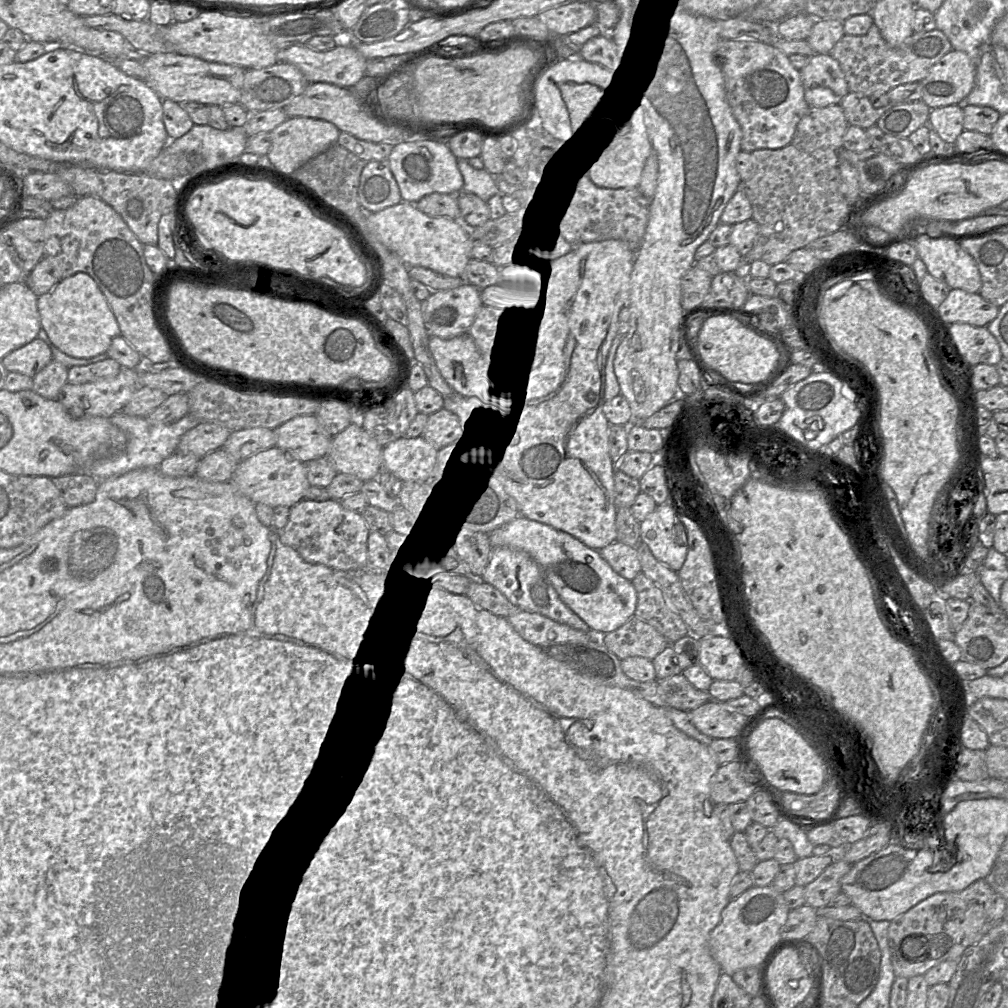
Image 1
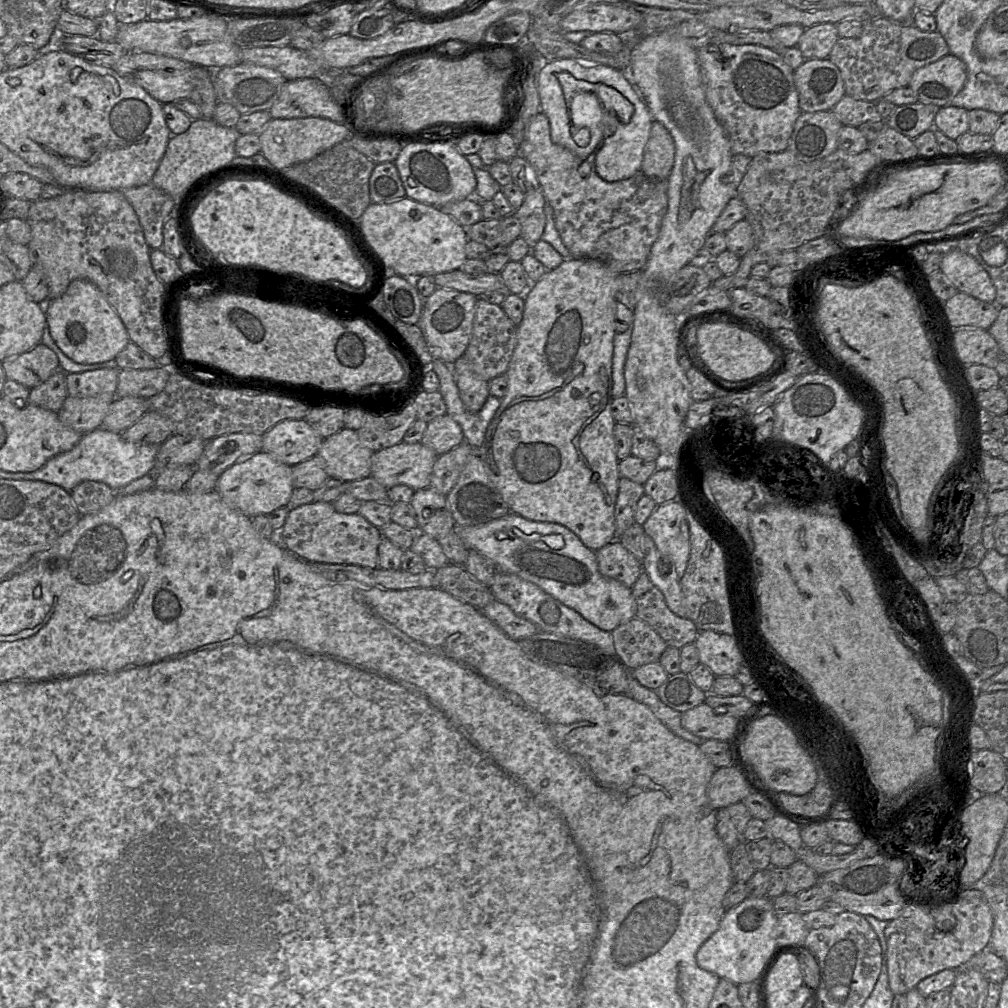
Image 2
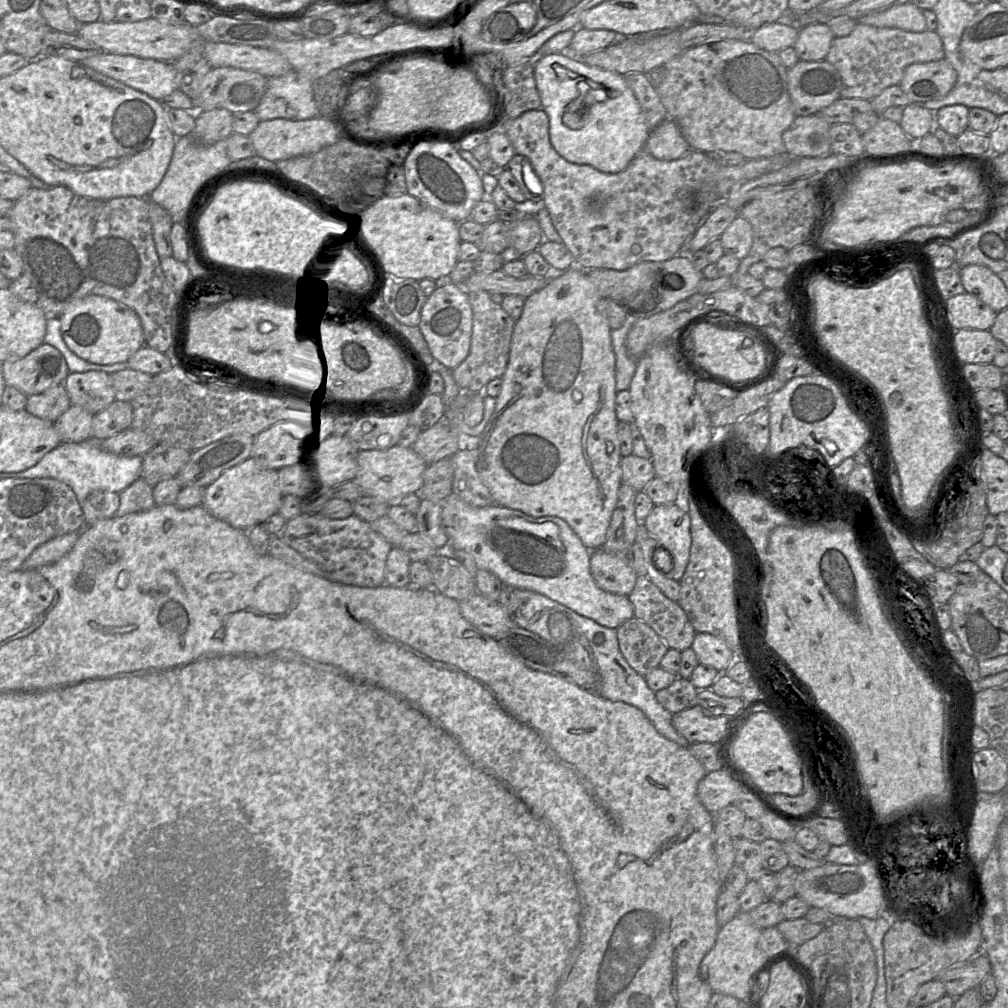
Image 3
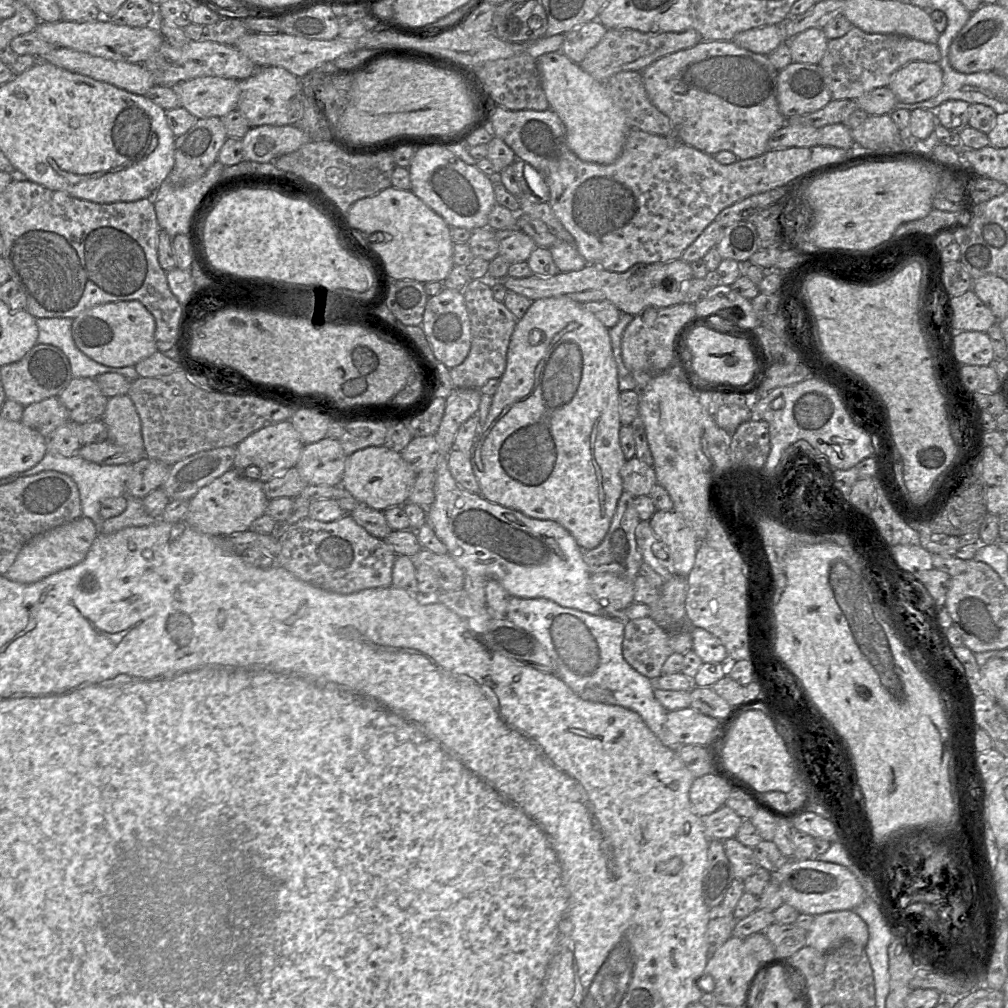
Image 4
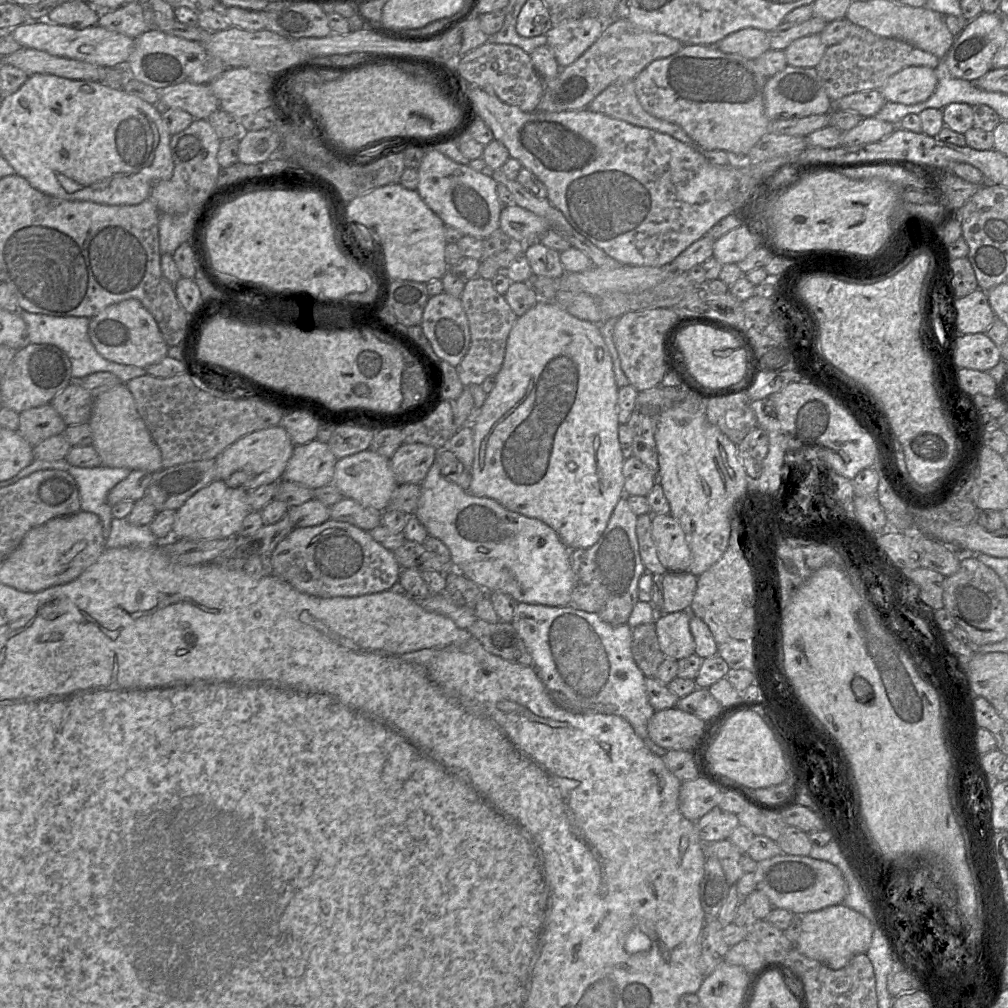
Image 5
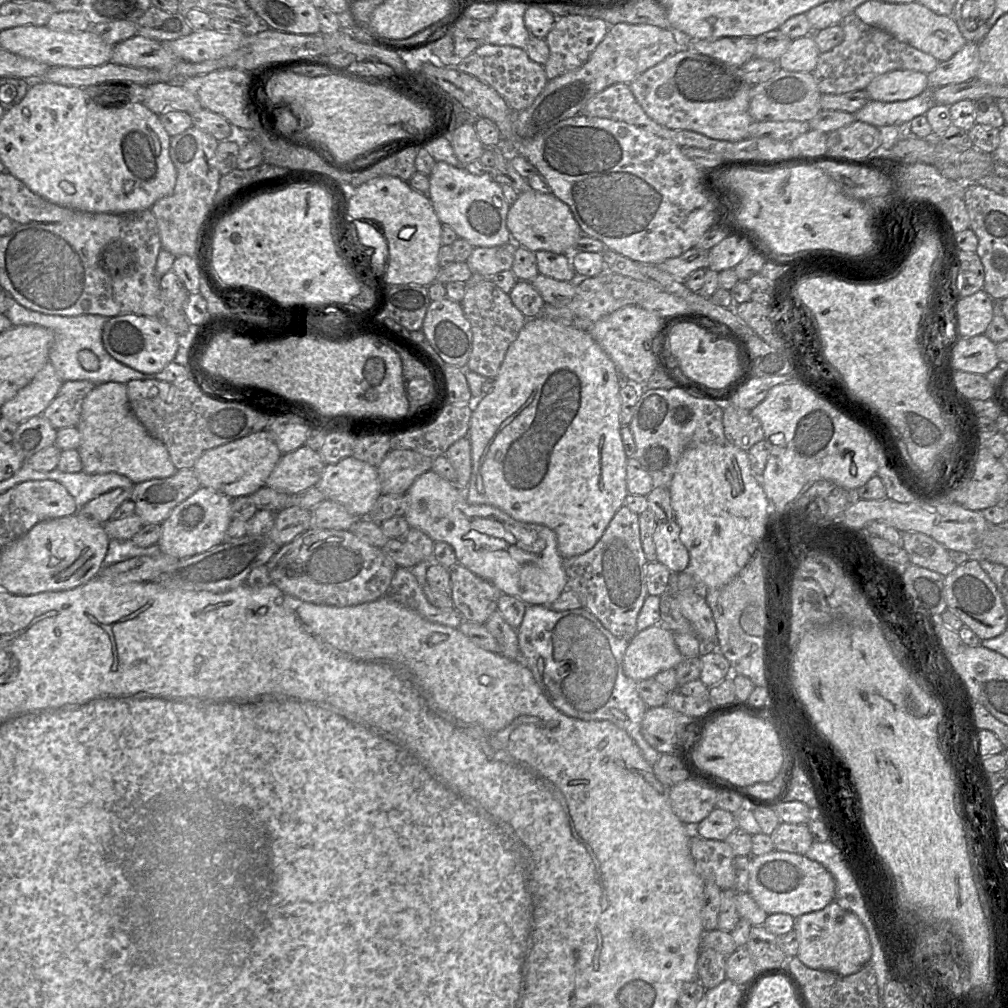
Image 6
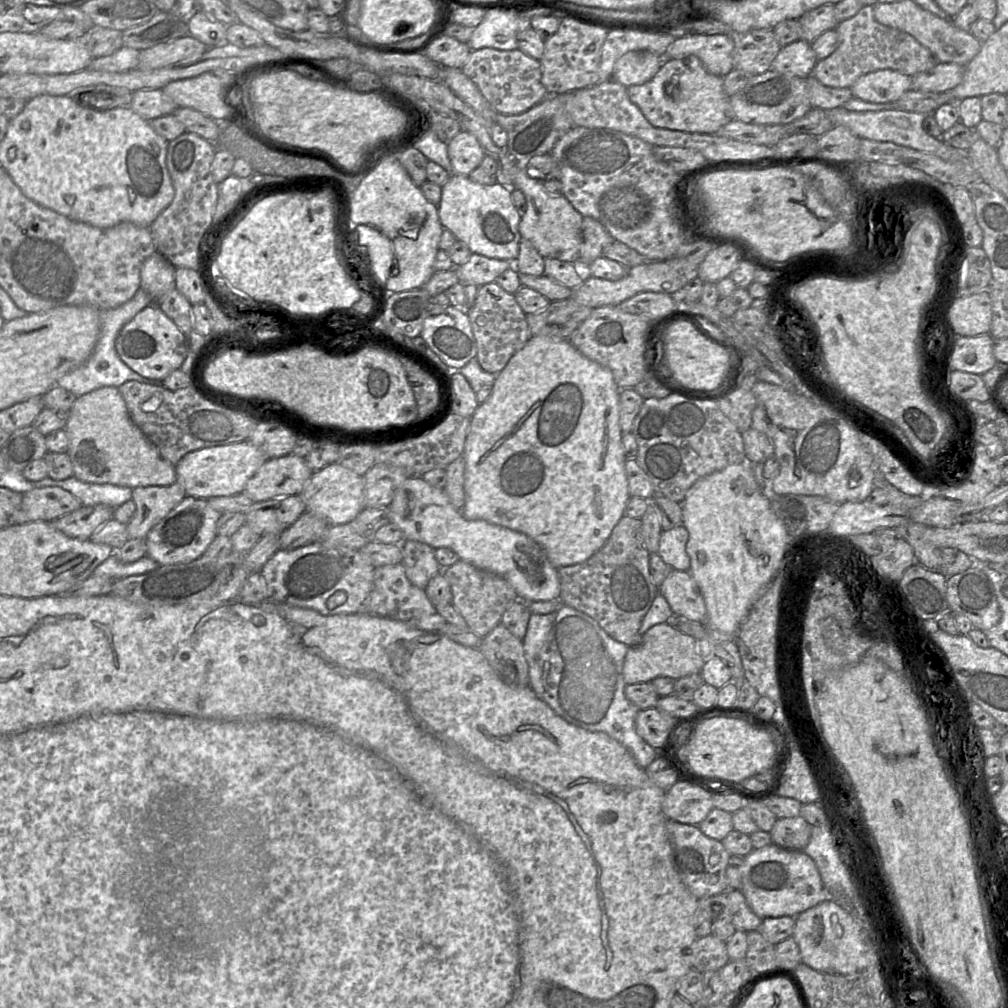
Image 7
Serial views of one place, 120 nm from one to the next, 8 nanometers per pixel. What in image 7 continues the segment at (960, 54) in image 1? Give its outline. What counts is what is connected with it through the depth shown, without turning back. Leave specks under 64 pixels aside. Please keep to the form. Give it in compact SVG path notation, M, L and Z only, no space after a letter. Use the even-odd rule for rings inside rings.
M880 69L860 76L850 87L853 97L872 103L895 103L906 91L912 89L911 76L891 69Z

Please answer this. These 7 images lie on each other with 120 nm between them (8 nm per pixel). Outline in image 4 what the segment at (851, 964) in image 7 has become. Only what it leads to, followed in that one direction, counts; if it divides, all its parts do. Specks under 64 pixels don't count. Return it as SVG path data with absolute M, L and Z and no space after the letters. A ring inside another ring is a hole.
M830 911L814 916L806 945L819 951L832 950L843 941L865 947L868 937L868 926L855 911Z

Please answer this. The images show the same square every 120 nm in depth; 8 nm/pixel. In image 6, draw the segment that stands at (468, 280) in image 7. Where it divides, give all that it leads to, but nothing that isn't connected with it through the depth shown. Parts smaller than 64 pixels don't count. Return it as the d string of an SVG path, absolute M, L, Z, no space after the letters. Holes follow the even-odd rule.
M510 241L500 246L474 247L465 261L472 273L479 273L486 278L494 274L511 270L516 244Z

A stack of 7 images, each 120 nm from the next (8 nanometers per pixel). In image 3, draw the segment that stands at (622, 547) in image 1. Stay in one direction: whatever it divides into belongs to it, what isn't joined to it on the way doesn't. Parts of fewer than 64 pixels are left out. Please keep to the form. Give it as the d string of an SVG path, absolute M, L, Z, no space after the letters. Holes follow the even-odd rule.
M603 549L591 552L590 570L599 588L618 595L629 596L638 577L624 556Z

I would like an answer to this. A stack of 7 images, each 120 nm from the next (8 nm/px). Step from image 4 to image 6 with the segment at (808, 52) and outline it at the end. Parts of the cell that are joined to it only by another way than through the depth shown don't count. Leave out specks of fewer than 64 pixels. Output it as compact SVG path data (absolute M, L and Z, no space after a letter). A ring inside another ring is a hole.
M814 34L794 39L778 59L779 69L812 73L821 54L814 40Z

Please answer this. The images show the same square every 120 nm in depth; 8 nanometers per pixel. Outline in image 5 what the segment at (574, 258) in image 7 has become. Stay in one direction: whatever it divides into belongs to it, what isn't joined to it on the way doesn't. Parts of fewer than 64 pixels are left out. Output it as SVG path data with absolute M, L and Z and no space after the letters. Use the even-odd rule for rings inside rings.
M518 205L504 206L499 217L499 228L511 238L530 246L539 238L550 224L542 217Z

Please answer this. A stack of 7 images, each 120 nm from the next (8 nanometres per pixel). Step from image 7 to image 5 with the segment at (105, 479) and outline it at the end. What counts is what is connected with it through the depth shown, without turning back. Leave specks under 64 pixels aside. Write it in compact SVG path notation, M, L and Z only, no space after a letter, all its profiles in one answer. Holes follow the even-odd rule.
M121 383L94 399L88 423L93 433L92 445L101 458L102 466L150 473L156 473L163 468L161 451L141 418L126 383Z

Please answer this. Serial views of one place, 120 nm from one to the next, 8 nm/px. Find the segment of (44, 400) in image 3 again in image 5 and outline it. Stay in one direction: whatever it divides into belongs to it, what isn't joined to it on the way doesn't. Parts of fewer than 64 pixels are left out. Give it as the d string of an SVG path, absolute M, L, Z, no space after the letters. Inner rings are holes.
M51 403L25 410L19 417L18 433L33 447L67 427Z

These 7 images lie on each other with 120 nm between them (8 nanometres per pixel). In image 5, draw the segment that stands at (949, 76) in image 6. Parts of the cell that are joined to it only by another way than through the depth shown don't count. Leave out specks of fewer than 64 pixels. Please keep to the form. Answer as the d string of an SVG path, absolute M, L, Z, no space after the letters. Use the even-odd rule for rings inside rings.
M982 12L970 21L956 37L946 55L946 64L952 76L975 81L992 68L993 58L1004 43L1003 17L999 12Z

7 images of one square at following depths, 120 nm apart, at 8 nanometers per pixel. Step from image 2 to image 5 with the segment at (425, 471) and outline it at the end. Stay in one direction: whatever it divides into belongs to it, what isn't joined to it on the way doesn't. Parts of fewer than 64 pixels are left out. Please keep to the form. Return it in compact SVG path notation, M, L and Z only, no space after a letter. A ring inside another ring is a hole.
M370 450L337 459L334 467L332 484L343 494L364 507L382 513L387 509L391 496L398 486L396 477L390 467L390 458Z

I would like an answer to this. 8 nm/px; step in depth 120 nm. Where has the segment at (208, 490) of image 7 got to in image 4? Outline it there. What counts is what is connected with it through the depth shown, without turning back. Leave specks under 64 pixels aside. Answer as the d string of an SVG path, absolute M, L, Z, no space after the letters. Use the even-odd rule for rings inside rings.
M290 420L267 425L236 445L233 468L244 468L244 476L263 483L295 467L304 445Z

